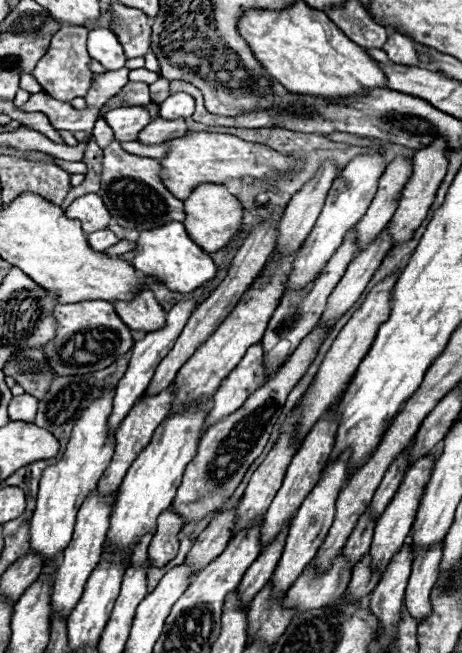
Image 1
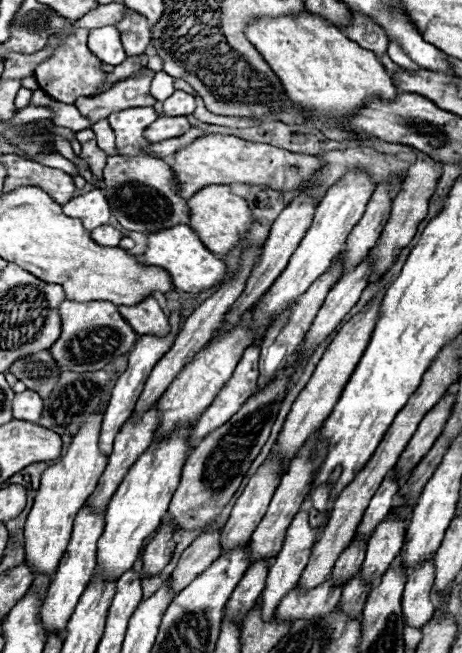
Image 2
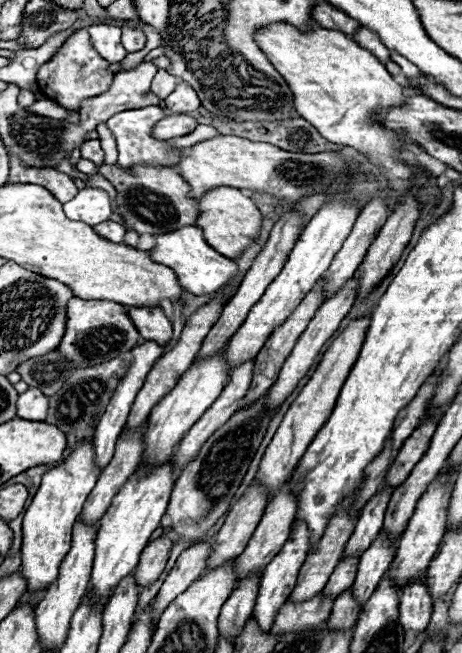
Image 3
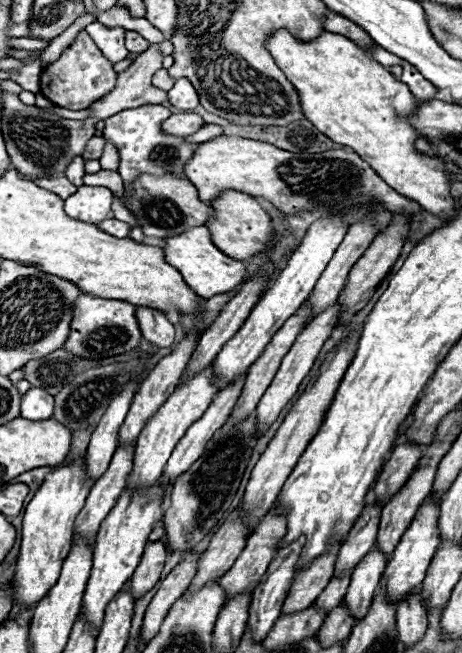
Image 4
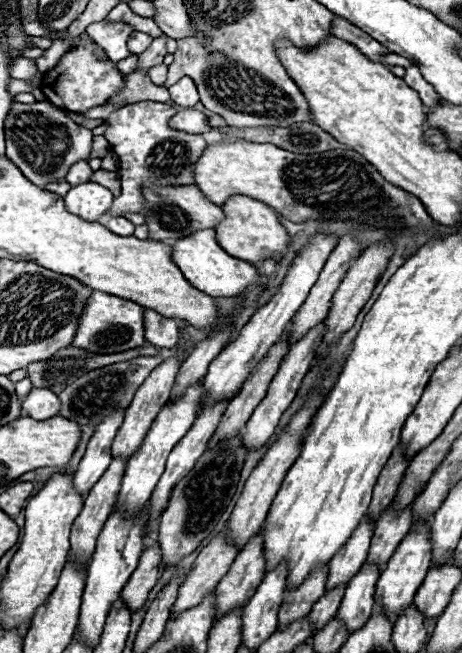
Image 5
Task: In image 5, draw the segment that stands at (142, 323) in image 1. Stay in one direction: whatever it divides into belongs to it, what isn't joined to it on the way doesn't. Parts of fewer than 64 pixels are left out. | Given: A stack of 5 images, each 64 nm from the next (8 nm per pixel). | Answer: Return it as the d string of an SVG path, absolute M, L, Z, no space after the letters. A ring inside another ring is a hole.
M144 308L144 334L146 340L158 348L172 348L178 342L178 326L172 318L164 318L154 310Z

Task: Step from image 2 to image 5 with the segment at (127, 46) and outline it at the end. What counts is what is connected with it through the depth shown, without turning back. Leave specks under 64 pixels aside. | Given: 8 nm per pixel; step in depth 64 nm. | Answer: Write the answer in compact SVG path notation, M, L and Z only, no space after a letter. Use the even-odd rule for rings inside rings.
M132 32L130 38L128 38L128 50L132 54L140 54L140 52L144 52L150 46L150 42L152 42L150 36L146 36L142 32Z

